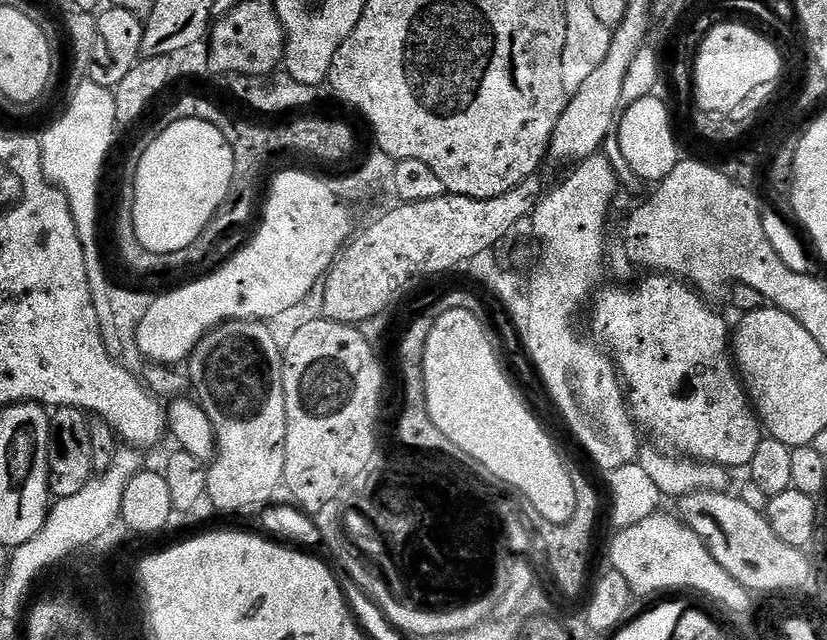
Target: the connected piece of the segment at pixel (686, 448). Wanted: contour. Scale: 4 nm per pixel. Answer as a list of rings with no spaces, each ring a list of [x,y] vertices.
[[[663,274],[645,277],[637,288],[611,286],[604,293],[601,291],[592,308],[595,339],[615,361],[633,420],[644,432],[653,432],[665,449],[681,457],[730,470],[749,467],[760,446],[762,425],[729,358],[730,326],[691,284]]]

